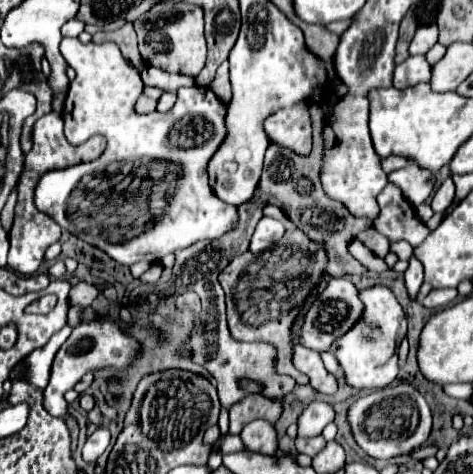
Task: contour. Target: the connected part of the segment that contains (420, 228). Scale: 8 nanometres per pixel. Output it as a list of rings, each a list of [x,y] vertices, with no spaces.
[[[389,183],[377,197],[379,201],[379,217],[375,217],[373,227],[383,233],[391,243],[407,241],[411,247],[417,247],[429,235],[429,229],[423,221],[415,217],[413,205],[403,197],[403,191]]]

